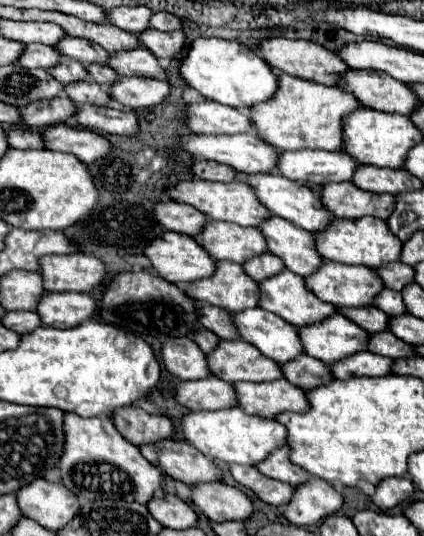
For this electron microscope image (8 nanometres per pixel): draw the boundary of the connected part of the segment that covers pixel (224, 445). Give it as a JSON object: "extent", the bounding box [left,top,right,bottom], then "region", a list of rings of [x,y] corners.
{"extent":[178,407,286,465],"region":[[[228,407],[218,411],[190,411],[182,417],[178,431],[208,459],[218,459],[224,463],[238,463],[238,465],[256,465],[264,461],[274,449],[286,443],[284,425],[280,425],[274,419],[260,419],[254,415],[246,415],[240,407]]]}

